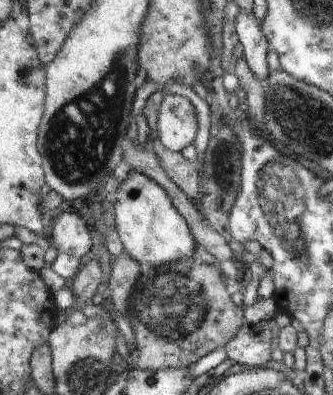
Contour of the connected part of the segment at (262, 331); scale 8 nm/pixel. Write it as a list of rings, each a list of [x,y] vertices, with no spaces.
[[[264,319],[256,324],[242,325],[224,348],[228,359],[234,364],[263,367],[271,359],[273,351],[271,339],[273,339],[273,329]]]

